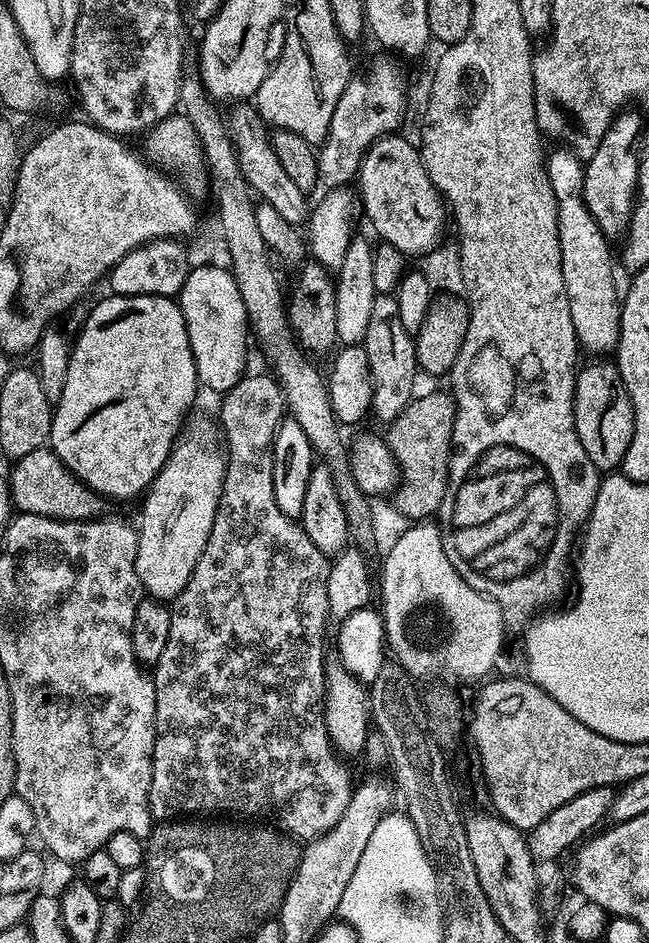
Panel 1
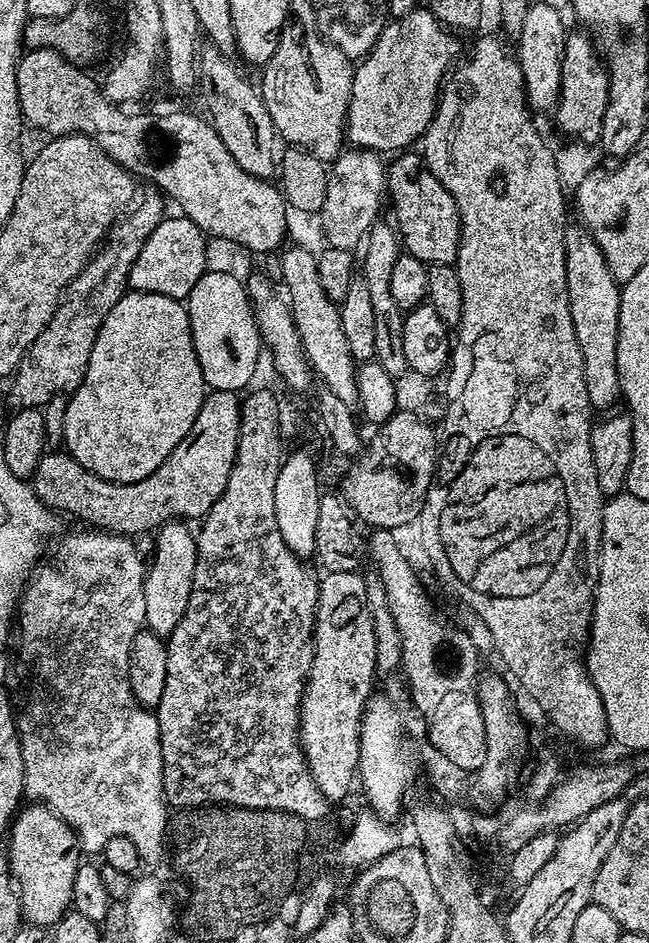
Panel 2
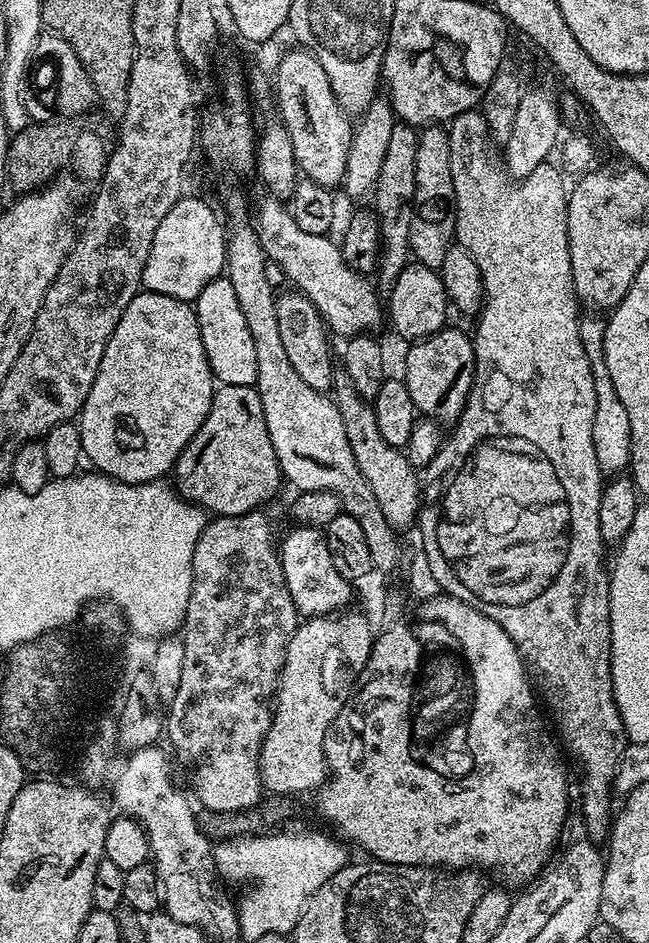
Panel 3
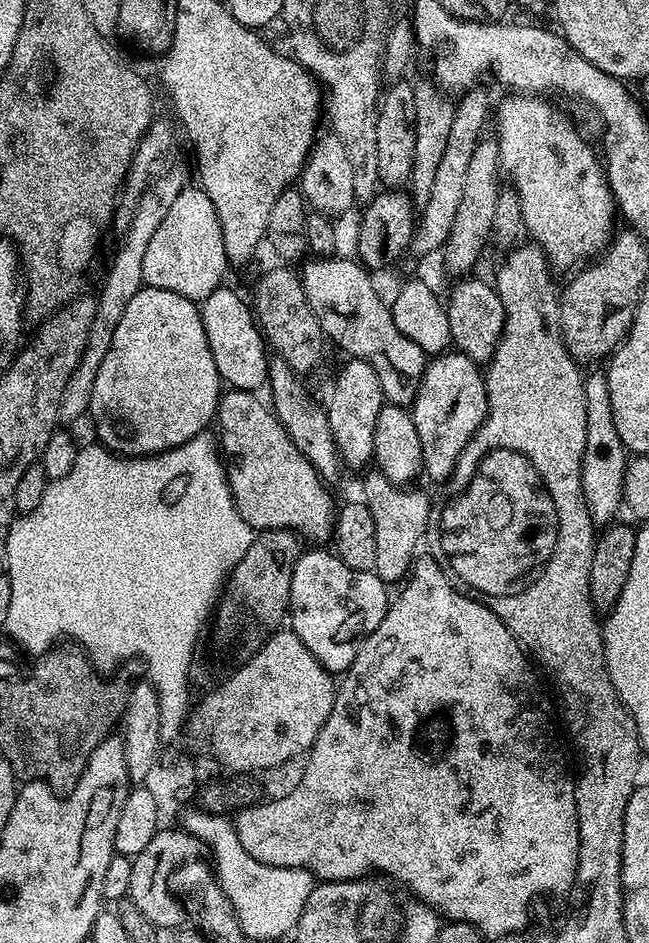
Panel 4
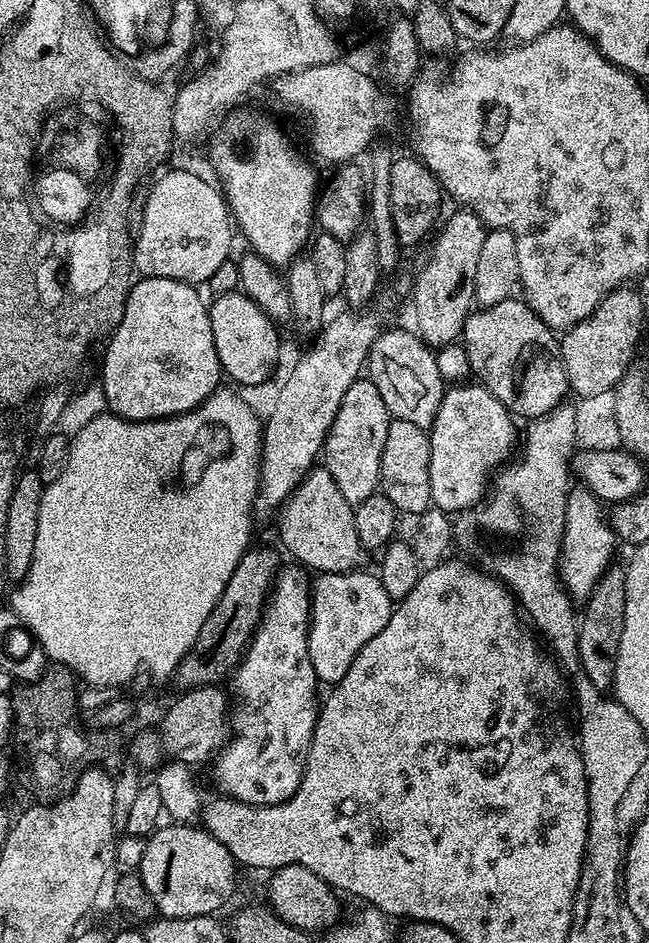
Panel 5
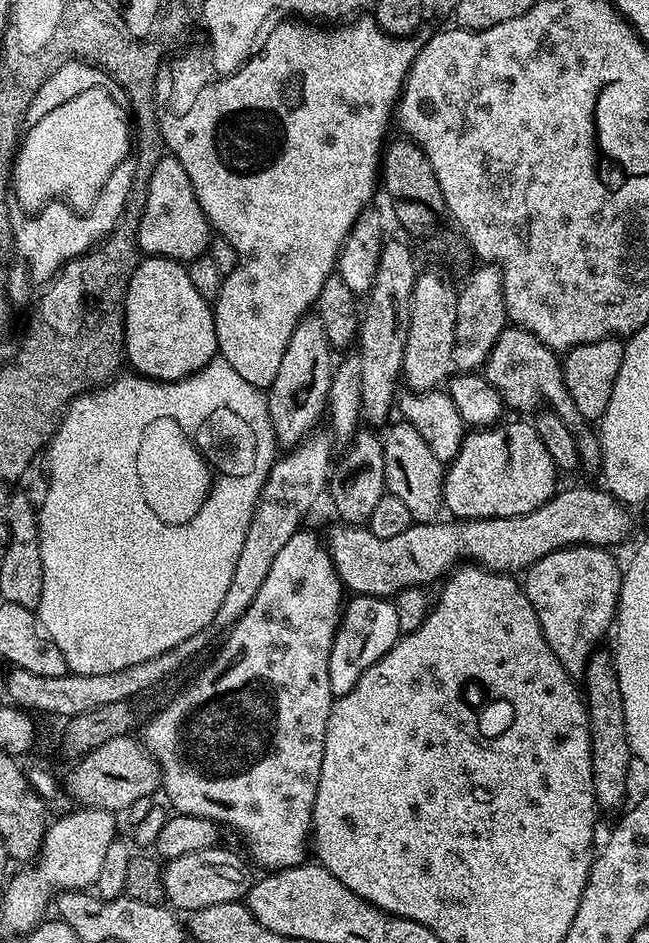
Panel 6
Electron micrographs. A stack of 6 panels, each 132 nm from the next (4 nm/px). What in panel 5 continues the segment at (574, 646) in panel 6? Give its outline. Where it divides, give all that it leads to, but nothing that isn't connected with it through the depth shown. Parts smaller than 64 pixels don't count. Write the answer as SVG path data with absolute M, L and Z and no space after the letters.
M576 486L569 491L566 502L566 522L564 537L560 543L560 581L573 601L583 602L588 599L598 586L602 574L613 563L612 555L616 552L618 541L611 524L608 523L605 505L592 493L591 489Z

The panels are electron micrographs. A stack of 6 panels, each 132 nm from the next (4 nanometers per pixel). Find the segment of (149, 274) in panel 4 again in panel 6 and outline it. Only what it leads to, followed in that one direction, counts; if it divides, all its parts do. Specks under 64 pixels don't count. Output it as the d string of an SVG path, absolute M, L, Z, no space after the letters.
M171 154L161 156L158 166L150 174L148 191L143 198L144 212L140 216L140 229L136 235L139 251L144 256L165 256L168 260L191 262L209 251L209 245L214 239L214 229L208 223L202 206L198 206L198 198L194 188L190 186L190 178L186 178L186 170L182 170L182 162Z

